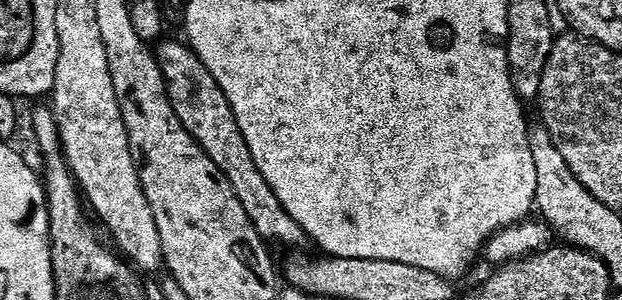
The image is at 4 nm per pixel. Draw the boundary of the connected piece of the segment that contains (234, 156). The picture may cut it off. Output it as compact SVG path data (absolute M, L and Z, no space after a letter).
M162 39L156 45L155 55L159 62L159 70L163 74L165 93L179 118L179 122L195 138L195 142L223 170L227 182L231 182L231 190L235 190L235 198L247 210L247 218L251 218L251 226L260 234L266 242L278 240L281 244L293 248L289 250L301 250L304 244L308 245L308 234L287 214L283 202L275 198L275 190L267 186L267 178L259 174L259 166L255 166L255 158L251 158L251 146L247 146L247 138L243 138L243 130L239 130L239 122L235 122L235 114L231 110L231 102L227 102L227 94L215 82L211 70L203 66L200 58L193 53L188 43L180 39Z

